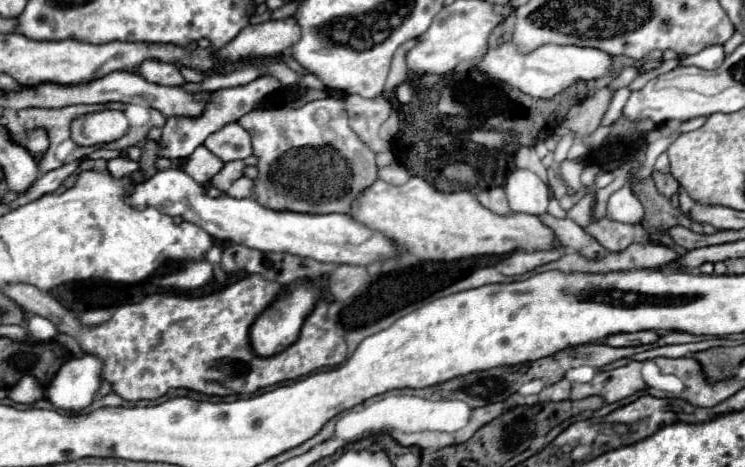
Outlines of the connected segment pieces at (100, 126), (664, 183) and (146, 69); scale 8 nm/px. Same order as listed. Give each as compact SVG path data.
M103 110L95 114L81 116L71 124L71 140L79 146L107 144L123 138L129 130L129 120L123 112Z
M653 170L651 176L653 176L653 182L655 182L657 190L659 190L665 198L671 198L673 194L679 192L679 184L677 184L677 180L675 180L671 174L663 174L663 172L659 172L659 170Z
M157 60L143 62L141 68L139 68L139 74L145 80L161 84L161 86L183 86L185 84L185 78L181 76L177 66L163 64L163 62L157 62Z

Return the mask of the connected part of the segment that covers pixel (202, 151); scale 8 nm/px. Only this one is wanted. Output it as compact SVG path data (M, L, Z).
M199 146L191 156L189 156L189 160L167 160L167 158L161 158L161 160L157 160L157 166L161 168L161 170L165 170L165 168L181 168L181 170L185 170L189 176L193 176L199 184L205 184L205 182L209 182L223 166L225 166L225 162L221 160L221 158L217 158L213 152L209 152L205 146Z

